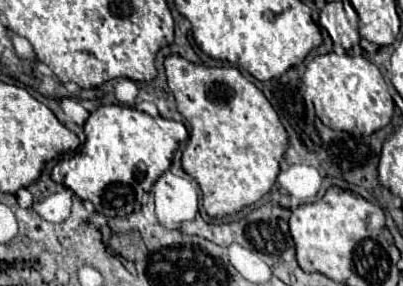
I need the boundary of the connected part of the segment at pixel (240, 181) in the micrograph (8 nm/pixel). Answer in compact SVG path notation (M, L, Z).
M179 55L165 57L167 85L177 101L177 111L189 121L191 127L187 145L182 153L181 165L203 191L203 207L209 217L225 217L239 213L243 207L257 203L267 195L279 175L281 159L287 151L287 133L279 121L277 111L267 97L245 79L235 67L203 67L189 63Z

